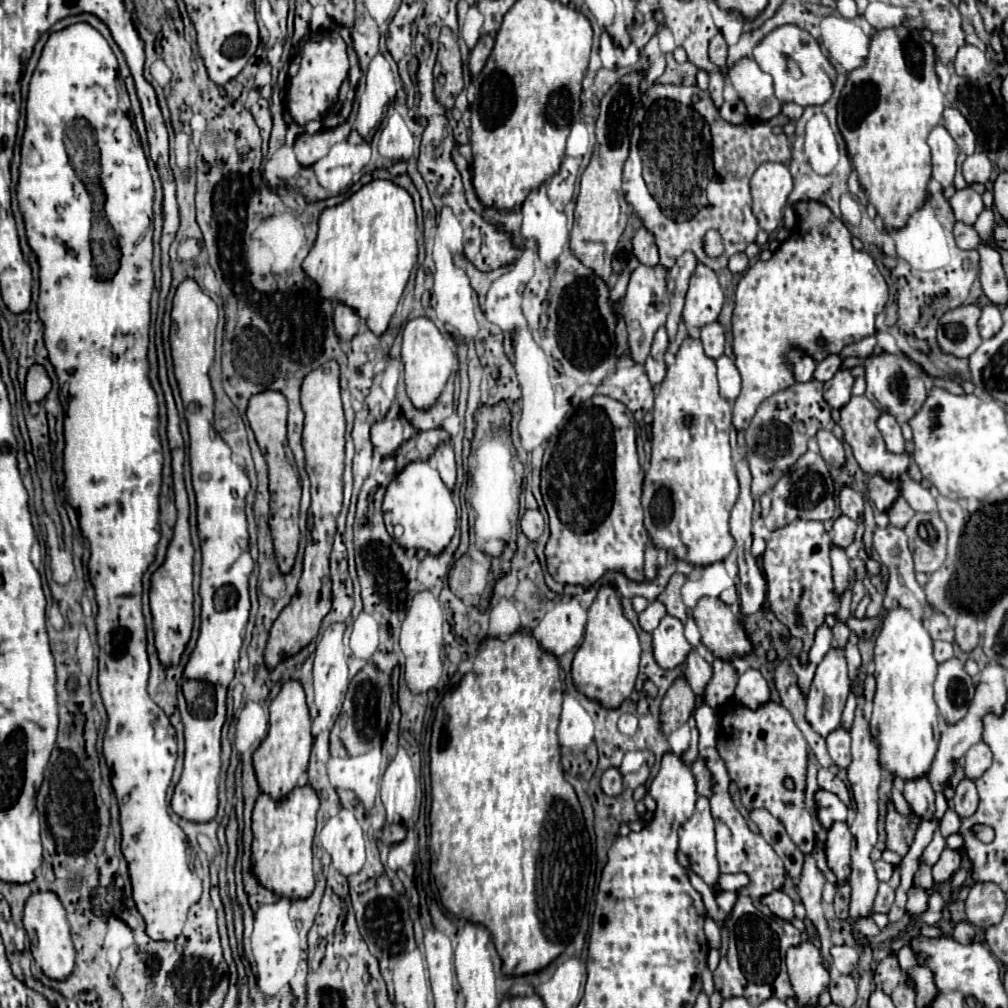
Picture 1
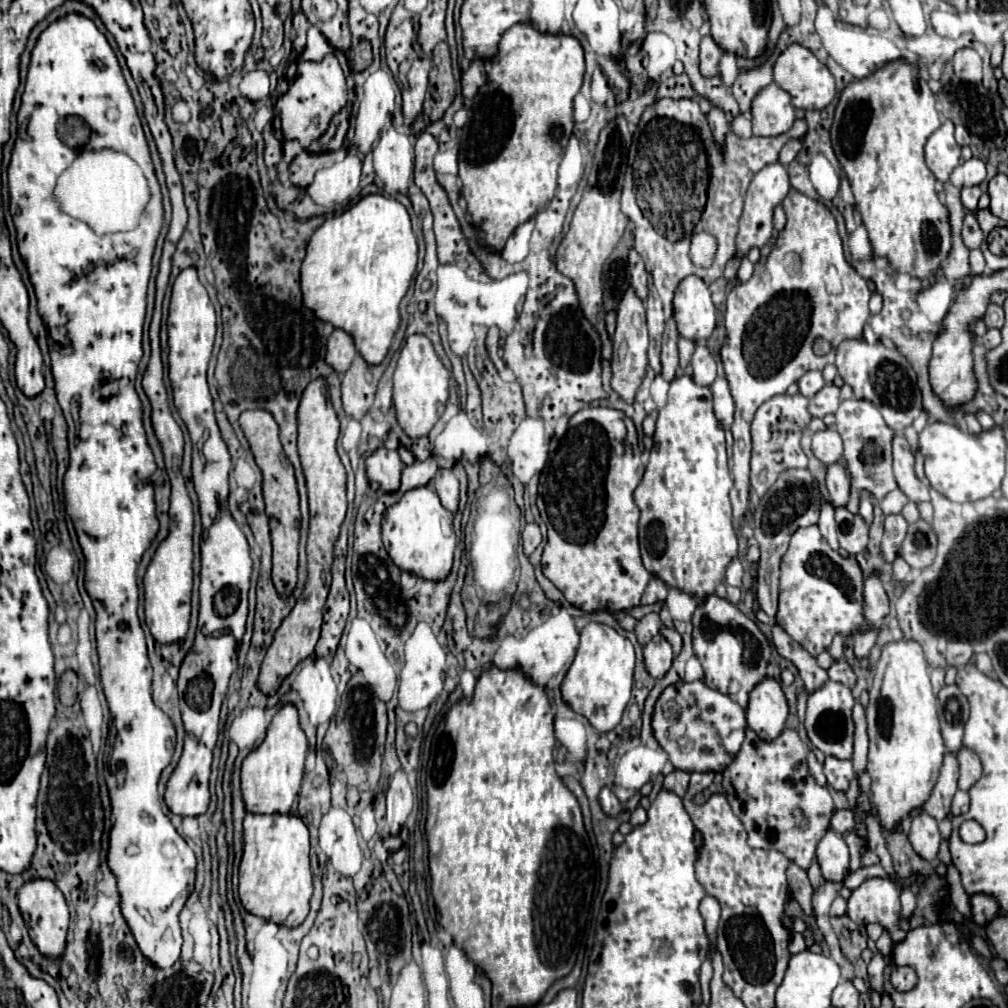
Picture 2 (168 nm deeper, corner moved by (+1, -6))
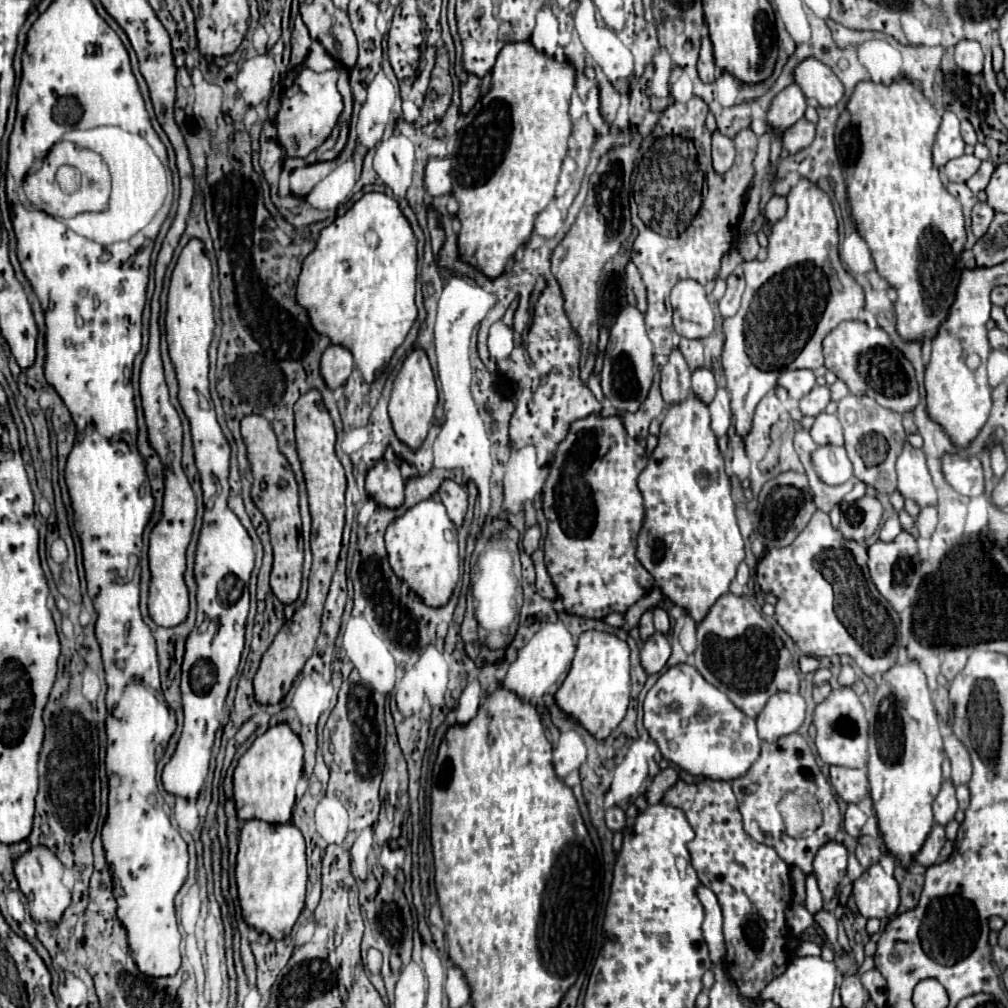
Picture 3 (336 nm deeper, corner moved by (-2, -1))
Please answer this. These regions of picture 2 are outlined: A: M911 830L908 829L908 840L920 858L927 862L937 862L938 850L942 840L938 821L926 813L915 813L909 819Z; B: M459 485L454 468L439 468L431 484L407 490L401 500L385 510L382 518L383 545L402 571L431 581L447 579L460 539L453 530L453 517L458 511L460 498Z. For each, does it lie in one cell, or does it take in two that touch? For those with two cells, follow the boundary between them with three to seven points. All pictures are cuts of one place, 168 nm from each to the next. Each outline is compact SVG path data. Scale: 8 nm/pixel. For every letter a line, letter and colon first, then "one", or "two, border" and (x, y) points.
A: one
B: two, border (432, 483), (440, 503), (453, 513)

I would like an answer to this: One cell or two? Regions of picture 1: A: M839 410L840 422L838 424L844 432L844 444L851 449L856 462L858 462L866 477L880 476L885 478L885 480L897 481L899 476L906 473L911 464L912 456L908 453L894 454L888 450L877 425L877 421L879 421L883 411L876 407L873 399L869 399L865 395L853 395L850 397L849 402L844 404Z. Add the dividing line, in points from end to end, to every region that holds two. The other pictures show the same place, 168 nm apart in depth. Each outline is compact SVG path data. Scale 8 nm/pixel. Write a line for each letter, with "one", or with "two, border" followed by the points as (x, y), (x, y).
A: one

